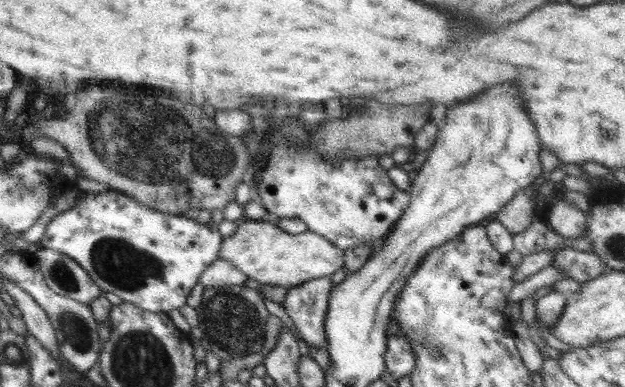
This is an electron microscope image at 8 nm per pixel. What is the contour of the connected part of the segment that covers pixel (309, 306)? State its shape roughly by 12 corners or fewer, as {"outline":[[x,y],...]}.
{"outline":[[331,276],[289,288],[281,303],[301,339],[326,347]]}

